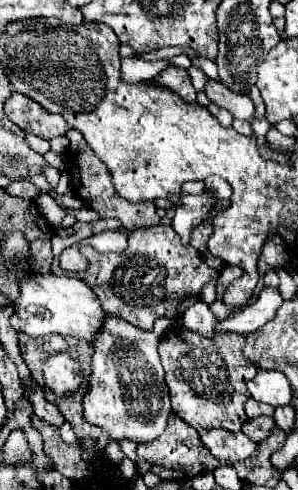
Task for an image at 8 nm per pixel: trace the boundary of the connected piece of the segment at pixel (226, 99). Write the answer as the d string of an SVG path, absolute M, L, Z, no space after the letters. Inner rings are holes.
M216 80L206 82L204 94L216 106L226 108L234 118L250 122L254 116L254 104L252 104L250 96L242 96L242 94L234 94L230 90L224 90L224 86L220 86L220 82L216 82Z

